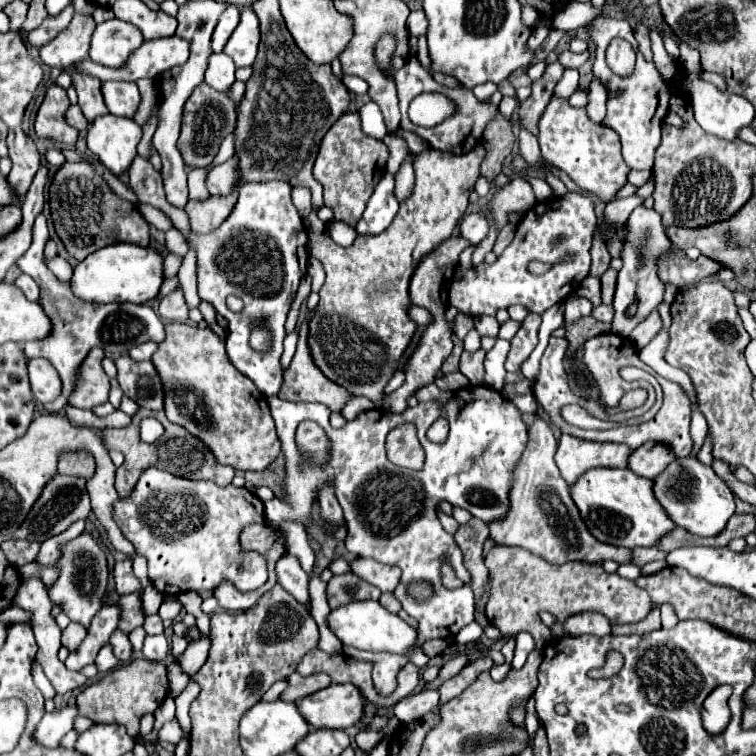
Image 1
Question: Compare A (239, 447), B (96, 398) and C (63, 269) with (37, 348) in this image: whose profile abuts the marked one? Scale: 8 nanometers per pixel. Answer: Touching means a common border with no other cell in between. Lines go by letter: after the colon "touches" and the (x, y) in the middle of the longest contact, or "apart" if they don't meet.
A: touches (164, 332)
B: touches (80, 366)
C: touches (55, 274)

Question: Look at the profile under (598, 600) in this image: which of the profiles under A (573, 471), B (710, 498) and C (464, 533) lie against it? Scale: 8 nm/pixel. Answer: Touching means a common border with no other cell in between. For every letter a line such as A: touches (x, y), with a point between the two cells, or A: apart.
A: apart
B: apart
C: touches (487, 569)

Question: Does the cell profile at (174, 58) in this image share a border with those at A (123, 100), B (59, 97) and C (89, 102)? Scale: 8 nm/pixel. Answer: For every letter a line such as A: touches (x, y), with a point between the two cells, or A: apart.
A: touches (120, 80)
B: apart
C: touches (89, 74)

